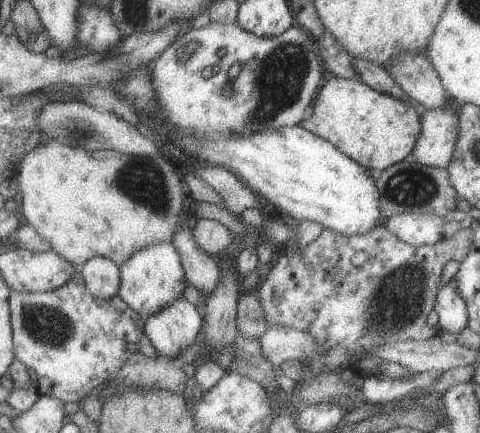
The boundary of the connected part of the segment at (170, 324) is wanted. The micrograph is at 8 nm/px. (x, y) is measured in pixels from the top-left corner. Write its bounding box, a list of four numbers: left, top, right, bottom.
[144,299,203,360]

